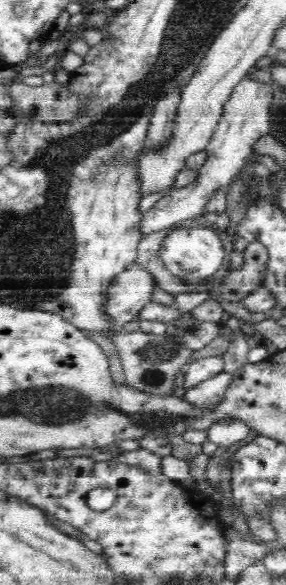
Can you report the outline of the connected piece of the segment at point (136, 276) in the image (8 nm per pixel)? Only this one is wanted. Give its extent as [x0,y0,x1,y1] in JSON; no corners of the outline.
[107,263,157,332]

